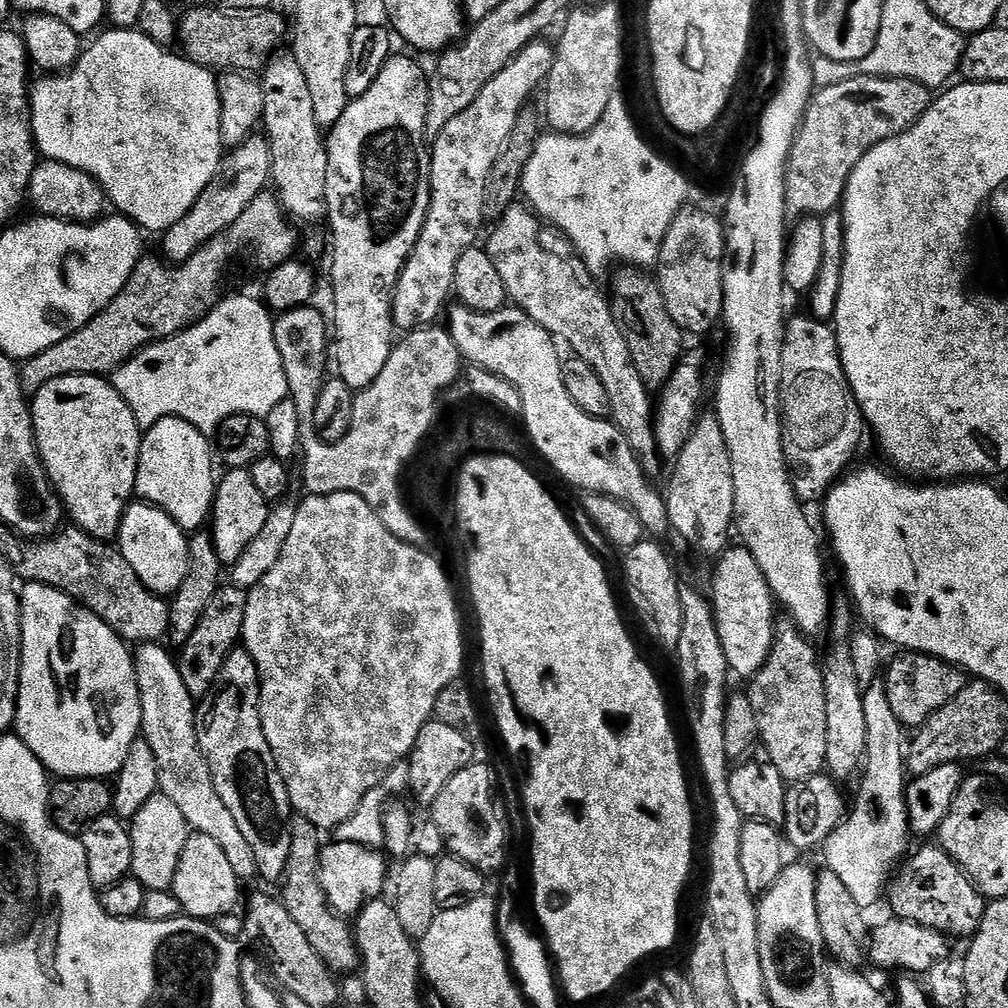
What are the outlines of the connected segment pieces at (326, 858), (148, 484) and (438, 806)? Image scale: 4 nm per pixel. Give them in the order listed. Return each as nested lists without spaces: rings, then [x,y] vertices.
[[[332,840],[325,843],[320,850],[320,885],[328,899],[328,904],[340,917],[355,918],[360,915],[360,911],[369,904],[370,901],[377,899],[384,888],[384,883],[389,883],[388,864],[383,851],[358,846],[354,842],[340,842]]]
[[[177,416],[162,418],[143,433],[135,495],[174,518],[185,533],[203,529],[216,499],[218,476],[212,473],[212,460],[214,464],[214,448],[205,433]]]
[[[473,762],[466,766],[466,770],[458,770],[458,774],[450,778],[442,794],[438,794],[438,798],[430,805],[432,812],[430,820],[438,826],[438,830],[442,830],[445,849],[451,855],[462,858],[462,862],[470,862],[470,866],[474,866],[479,872],[496,874],[505,867],[508,858],[506,852],[506,838],[510,835],[508,812],[504,809],[504,800],[500,797],[500,788],[496,785],[496,776],[492,773],[491,766],[480,763]]]

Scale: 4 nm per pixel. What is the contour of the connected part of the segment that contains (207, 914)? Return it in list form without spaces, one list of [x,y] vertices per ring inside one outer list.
[[[192,832],[180,855],[178,870],[174,874],[174,882],[170,889],[171,895],[176,895],[177,902],[184,907],[181,908],[183,915],[190,916],[197,922],[219,921],[219,916],[235,910],[236,903],[240,900],[240,888],[242,888],[242,882],[234,874],[234,866],[230,866],[230,861],[227,860],[226,853],[222,851],[222,846],[218,846],[214,838],[206,838],[206,834]]]

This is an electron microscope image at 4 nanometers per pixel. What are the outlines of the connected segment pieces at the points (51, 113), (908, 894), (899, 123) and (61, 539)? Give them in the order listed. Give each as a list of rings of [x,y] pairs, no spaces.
[[[108,30],[105,36],[97,35],[92,45],[85,47],[80,54],[80,61],[63,74],[48,74],[31,85],[30,111],[32,113],[32,137],[38,146],[38,152],[44,160],[62,162],[74,170],[90,174],[100,184],[100,189],[119,215],[129,219],[145,233],[163,234],[174,222],[178,222],[194,206],[198,194],[206,190],[208,183],[217,176],[222,159],[222,141],[220,138],[220,95],[216,85],[217,77],[212,69],[198,66],[187,56],[166,50],[165,45],[155,44],[139,30]]]
[[[933,846],[914,852],[895,873],[886,893],[886,904],[892,907],[891,915],[901,920],[918,922],[918,926],[930,926],[930,930],[943,932],[949,938],[975,936],[984,917],[986,897],[943,848]]]
[[[855,76],[819,89],[812,97],[790,150],[786,174],[787,215],[823,218],[839,209],[854,166],[878,142],[894,138],[917,124],[933,99],[926,86],[889,76]]]
[[[75,526],[65,527],[55,536],[27,545],[28,560],[15,561],[14,572],[21,581],[45,584],[64,592],[77,604],[84,605],[114,634],[132,646],[163,641],[170,626],[169,601],[156,595],[130,570],[130,562],[122,558],[119,547],[95,540]]]

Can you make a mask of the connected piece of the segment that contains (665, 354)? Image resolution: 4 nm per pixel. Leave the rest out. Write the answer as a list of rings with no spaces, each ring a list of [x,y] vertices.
[[[624,266],[612,278],[612,313],[622,330],[622,338],[626,338],[626,346],[630,346],[630,354],[638,366],[638,374],[642,374],[642,382],[649,390],[663,389],[676,373],[676,366],[685,355],[685,333],[681,332],[674,318],[670,318],[670,310],[666,310],[659,283],[647,271]]]

